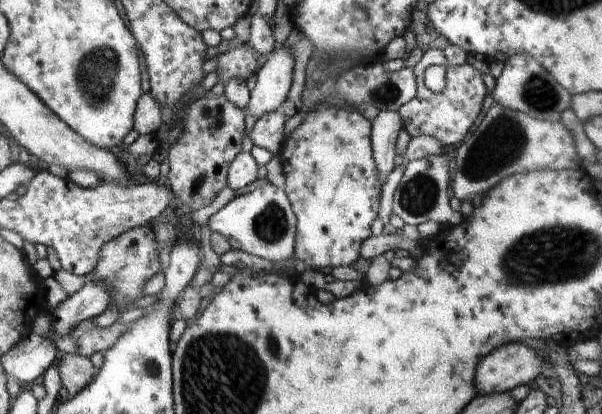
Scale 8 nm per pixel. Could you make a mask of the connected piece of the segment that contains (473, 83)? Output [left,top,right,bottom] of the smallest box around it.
[399,49,488,146]

